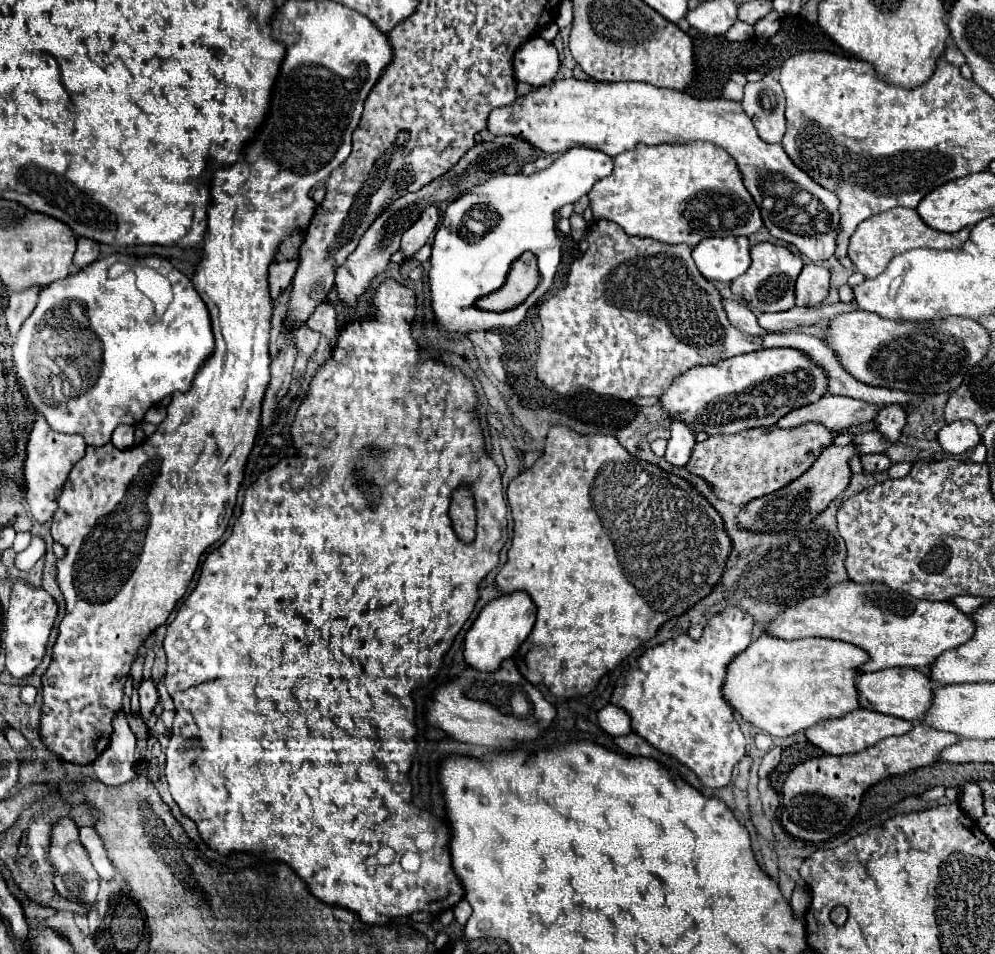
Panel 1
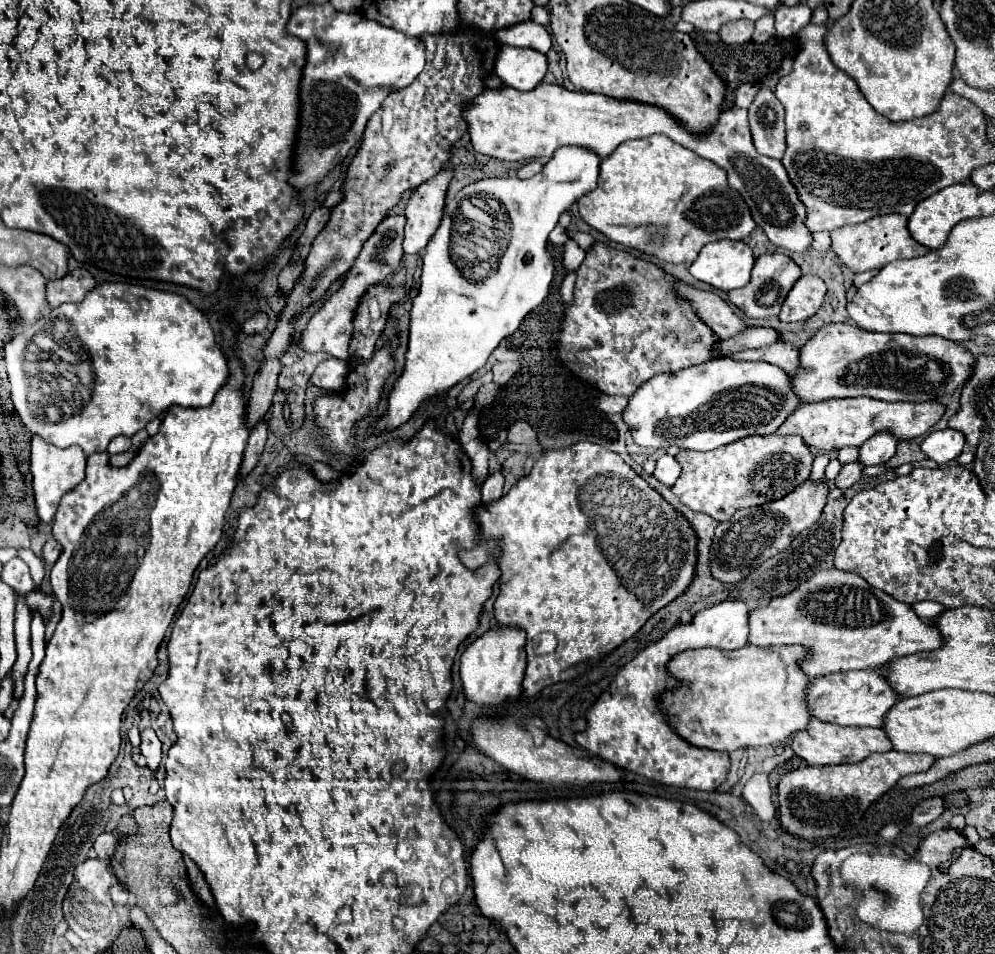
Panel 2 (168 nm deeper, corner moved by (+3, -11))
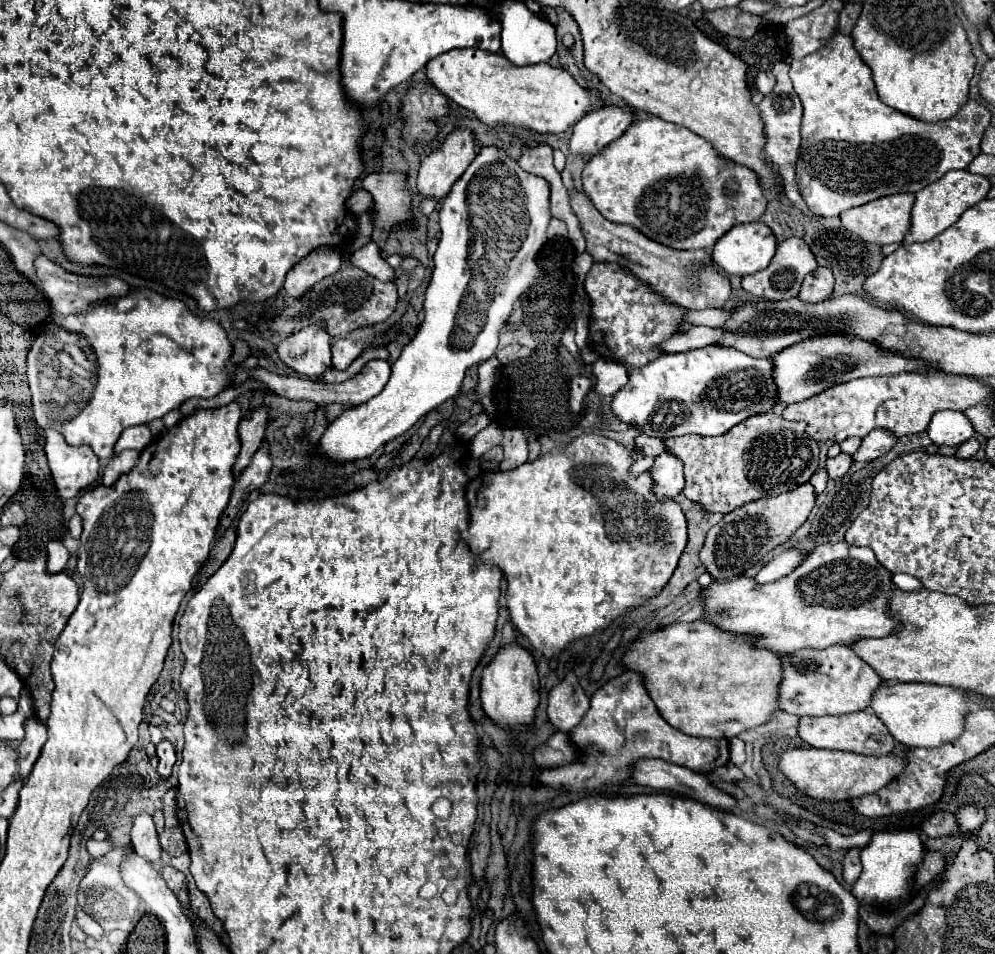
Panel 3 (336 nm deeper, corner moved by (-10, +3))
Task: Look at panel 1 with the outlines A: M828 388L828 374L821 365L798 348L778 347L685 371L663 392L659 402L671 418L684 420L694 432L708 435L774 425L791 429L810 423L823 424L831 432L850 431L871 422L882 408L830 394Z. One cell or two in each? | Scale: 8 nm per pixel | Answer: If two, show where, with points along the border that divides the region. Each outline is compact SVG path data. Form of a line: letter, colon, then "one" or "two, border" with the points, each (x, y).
A: two, border (827, 390), (816, 402), (808, 403), (789, 411), (776, 424)

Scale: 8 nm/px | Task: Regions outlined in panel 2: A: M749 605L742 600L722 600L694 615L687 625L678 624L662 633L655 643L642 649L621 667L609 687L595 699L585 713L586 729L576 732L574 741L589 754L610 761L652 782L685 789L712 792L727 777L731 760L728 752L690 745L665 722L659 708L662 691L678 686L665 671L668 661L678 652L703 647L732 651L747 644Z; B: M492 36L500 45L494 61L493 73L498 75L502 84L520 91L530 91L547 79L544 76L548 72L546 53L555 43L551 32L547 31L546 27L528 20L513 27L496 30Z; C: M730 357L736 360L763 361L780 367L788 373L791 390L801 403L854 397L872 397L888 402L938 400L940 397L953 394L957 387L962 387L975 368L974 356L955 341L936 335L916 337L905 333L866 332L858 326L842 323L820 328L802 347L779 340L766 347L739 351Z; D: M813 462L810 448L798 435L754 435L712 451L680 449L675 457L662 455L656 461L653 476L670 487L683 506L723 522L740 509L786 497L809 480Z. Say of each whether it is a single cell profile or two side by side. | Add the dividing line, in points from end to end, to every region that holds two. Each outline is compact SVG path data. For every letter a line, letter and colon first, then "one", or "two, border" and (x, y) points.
A: one
B: two, border (500, 45), (504, 43), (518, 47), (534, 48), (545, 54)
C: two, border (799, 347), (798, 362), (794, 370), (788, 373)
D: two, border (675, 457), (680, 471), (675, 482), (670, 487)

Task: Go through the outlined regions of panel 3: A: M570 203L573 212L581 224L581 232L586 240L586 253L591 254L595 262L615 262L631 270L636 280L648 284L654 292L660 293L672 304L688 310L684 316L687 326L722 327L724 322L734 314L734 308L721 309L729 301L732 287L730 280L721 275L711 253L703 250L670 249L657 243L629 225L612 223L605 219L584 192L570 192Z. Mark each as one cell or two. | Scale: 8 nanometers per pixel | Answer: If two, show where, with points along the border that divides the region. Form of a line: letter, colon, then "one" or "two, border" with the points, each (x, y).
A: two, border (720, 309), (709, 307), (691, 309), (689, 311)

